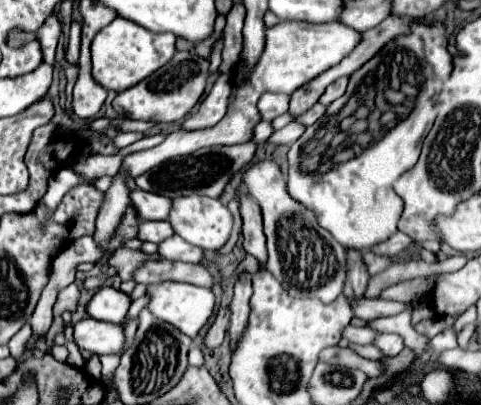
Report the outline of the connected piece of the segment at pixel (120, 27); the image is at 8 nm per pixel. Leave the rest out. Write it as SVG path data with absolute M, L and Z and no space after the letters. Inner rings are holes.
M115 18L109 26L105 26L91 44L91 62L93 62L93 78L105 86L107 90L123 92L137 82L151 76L155 70L165 66L173 54L177 52L177 36L175 34L155 34L143 30L143 26L135 26L135 22L127 22L127 18Z

